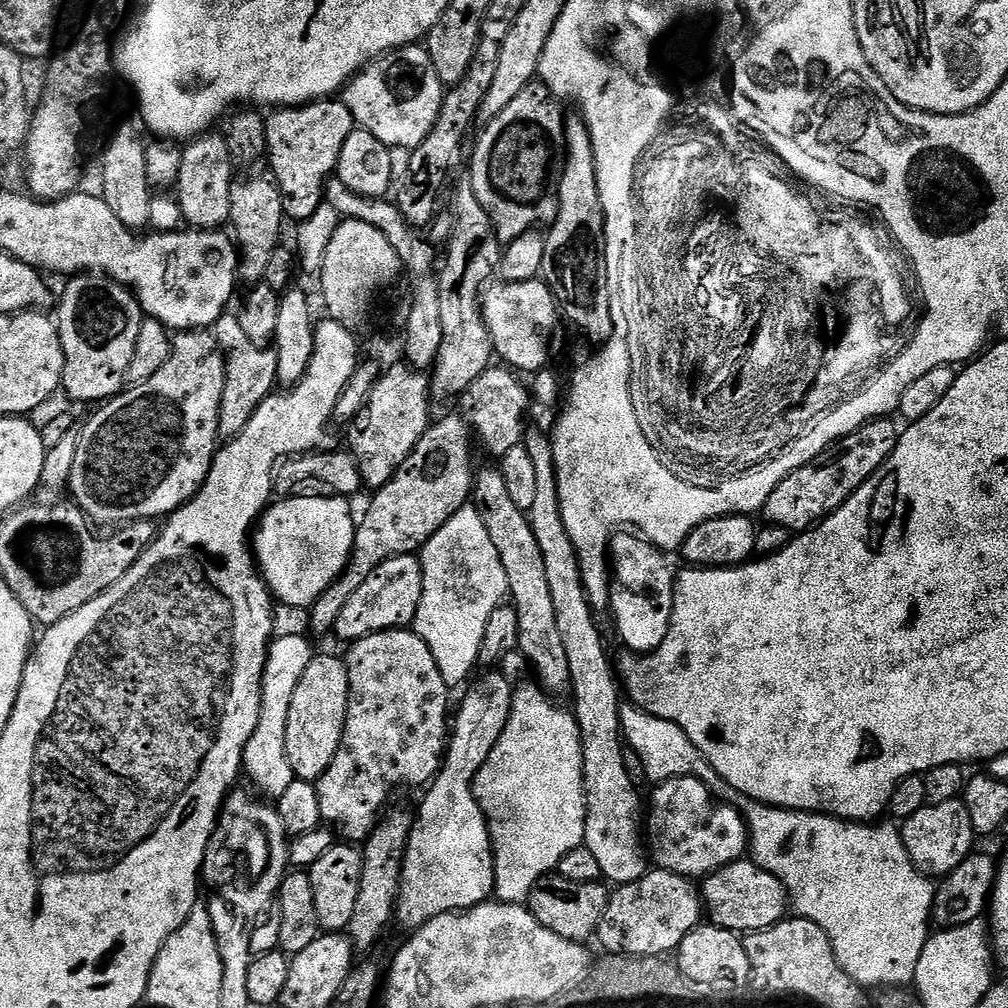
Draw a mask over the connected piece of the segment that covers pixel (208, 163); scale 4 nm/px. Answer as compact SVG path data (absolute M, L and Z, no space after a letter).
M212 135L197 136L183 149L182 170L178 170L174 185L174 199L180 206L179 219L192 230L220 230L228 224L234 161L223 135Z

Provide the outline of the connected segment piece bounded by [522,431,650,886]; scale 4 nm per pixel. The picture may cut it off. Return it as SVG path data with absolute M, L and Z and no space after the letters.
M529 431L522 441L537 472L538 495L534 506L527 512L528 521L538 538L546 562L551 597L558 614L558 634L562 634L562 646L566 646L566 658L570 662L572 686L570 696L576 699L574 715L579 722L584 750L584 800L588 803L584 844L598 857L605 881L619 886L642 878L650 871L650 856L646 851L646 836L642 831L642 800L638 785L626 770L624 753L626 737L620 725L622 688L617 673L612 672L600 628L596 625L594 605L584 588L580 573L580 559L576 556L574 542L566 534L566 522L562 522L562 506L558 498L556 463L551 439L540 432Z

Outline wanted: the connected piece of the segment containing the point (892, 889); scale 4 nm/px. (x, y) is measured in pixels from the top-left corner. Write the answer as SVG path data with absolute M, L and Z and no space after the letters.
M753 803L748 807L752 808L745 807L743 813L745 820L748 822L748 831L750 833L751 859L755 860L758 866L762 866L783 882L788 890L791 907L797 917L822 926L822 930L830 938L834 954L842 968L846 970L846 974L850 974L853 980L865 989L896 990L901 986L911 985L916 979L918 958L922 958L922 950L926 946L930 935L928 924L933 923L932 903L935 902L936 888L933 881L925 873L921 872L916 867L916 863L910 858L910 854L904 845L904 840L900 836L900 828L895 823L892 823L892 825L880 824L881 822L842 820L839 816L830 816L822 812L796 812L793 808L776 808L772 804Z

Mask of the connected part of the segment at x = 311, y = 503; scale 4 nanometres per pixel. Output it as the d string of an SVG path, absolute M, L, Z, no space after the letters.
M290 496L277 499L260 517L254 528L254 555L279 603L281 600L292 608L311 609L312 603L344 573L357 526L348 504L343 496Z

